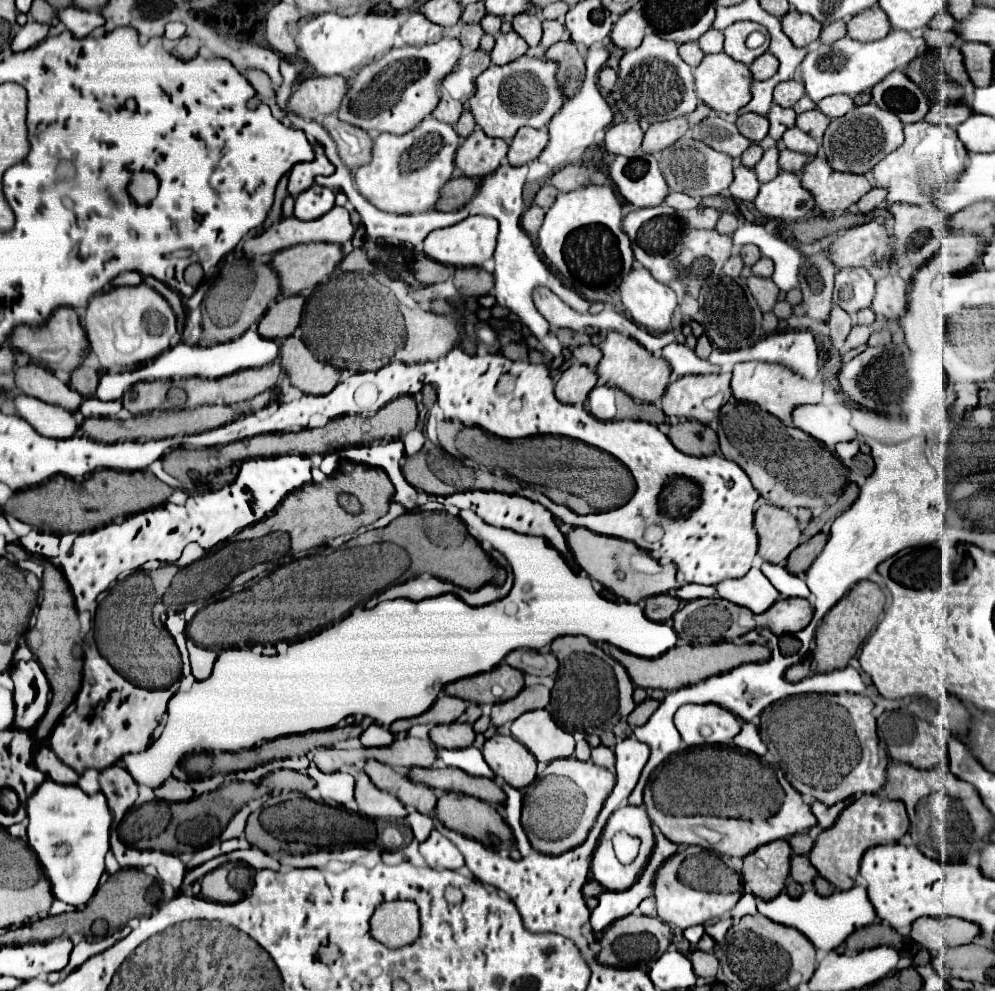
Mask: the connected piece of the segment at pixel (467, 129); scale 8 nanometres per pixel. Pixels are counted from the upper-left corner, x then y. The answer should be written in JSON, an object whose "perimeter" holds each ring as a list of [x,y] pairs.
{"perimeter":[[[464,110],[464,114],[460,116],[460,120],[454,124],[454,130],[458,132],[458,136],[466,138],[466,136],[470,136],[474,132],[474,128],[476,128],[476,120],[474,120],[472,112]]]}

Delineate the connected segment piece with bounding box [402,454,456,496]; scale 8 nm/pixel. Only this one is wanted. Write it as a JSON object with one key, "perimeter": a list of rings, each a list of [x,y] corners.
{"perimeter":[[[414,454],[414,456],[408,456],[404,460],[404,476],[406,480],[418,488],[418,490],[424,490],[426,494],[438,494],[438,496],[450,496],[452,492],[456,492],[456,488],[440,482],[426,466],[426,456],[420,456],[420,454]]]}

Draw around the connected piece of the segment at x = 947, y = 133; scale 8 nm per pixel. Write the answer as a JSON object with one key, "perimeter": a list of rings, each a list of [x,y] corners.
{"perimeter":[[[914,122],[904,126],[906,140],[900,148],[890,152],[874,170],[870,182],[874,186],[888,188],[888,202],[906,202],[906,204],[928,204],[930,202],[930,184],[938,180],[950,180],[954,174],[960,174],[966,168],[968,152],[958,140],[956,130],[930,122]]]}

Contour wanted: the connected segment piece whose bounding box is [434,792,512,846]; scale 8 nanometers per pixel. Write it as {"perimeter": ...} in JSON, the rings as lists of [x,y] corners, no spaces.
{"perimeter":[[[446,792],[438,798],[434,814],[446,828],[480,840],[486,846],[490,844],[488,834],[494,834],[500,840],[512,840],[512,832],[500,812],[492,804],[486,804],[474,796]]]}

